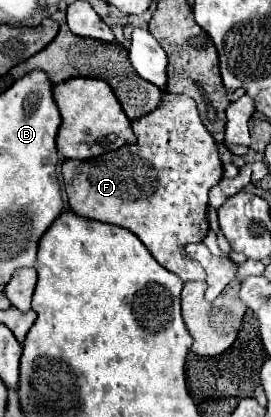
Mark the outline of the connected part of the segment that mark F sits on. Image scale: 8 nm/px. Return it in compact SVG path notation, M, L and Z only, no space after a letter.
M165 91L163 103L149 115L133 121L137 135L135 145L125 145L113 153L101 155L91 161L65 161L63 181L69 195L69 205L77 215L115 223L133 231L143 245L151 251L157 263L183 281L205 281L205 269L187 257L185 245L199 243L209 231L207 225L207 195L213 185L223 179L223 163L217 153L217 143L201 123L197 105L191 97L171 95Z

